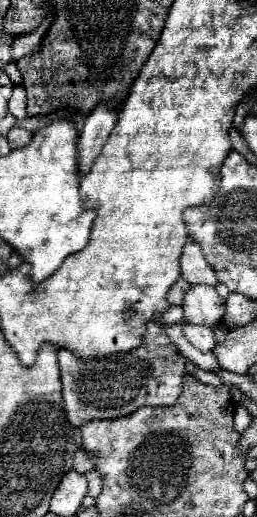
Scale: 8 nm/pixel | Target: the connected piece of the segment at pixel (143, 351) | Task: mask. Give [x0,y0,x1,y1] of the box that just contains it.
[59,321,185,427]

